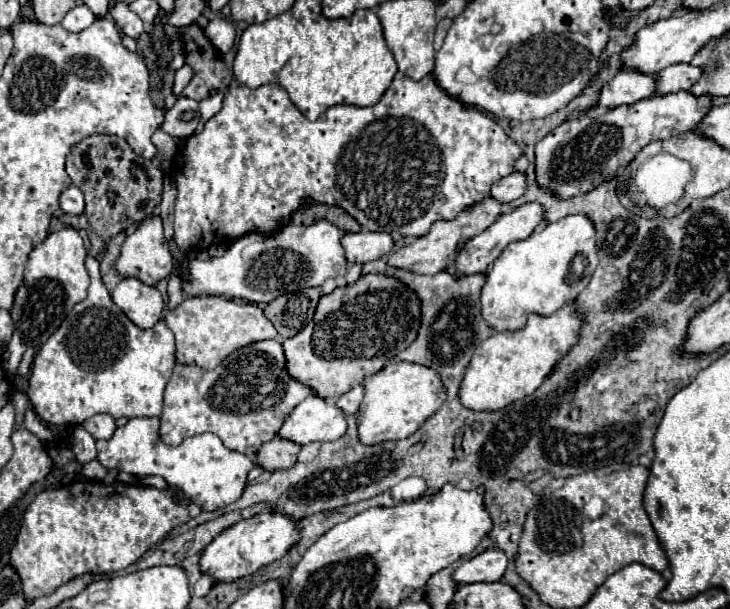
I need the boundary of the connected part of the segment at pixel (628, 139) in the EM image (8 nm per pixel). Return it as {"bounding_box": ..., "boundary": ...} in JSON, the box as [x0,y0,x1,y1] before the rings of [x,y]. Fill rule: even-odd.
{"bounding_box":[536,90,712,198],"boundary":[[[680,90],[676,94],[658,94],[630,106],[618,106],[606,112],[594,112],[594,114],[588,112],[578,118],[566,120],[536,144],[536,180],[540,186],[550,188],[558,198],[572,198],[572,196],[584,194],[596,188],[598,184],[602,184],[604,180],[616,178],[632,162],[636,152],[652,142],[652,138],[666,140],[676,134],[694,130],[700,124],[700,120],[708,114],[710,106],[712,106],[712,96],[708,94],[694,96],[688,90]]]}

